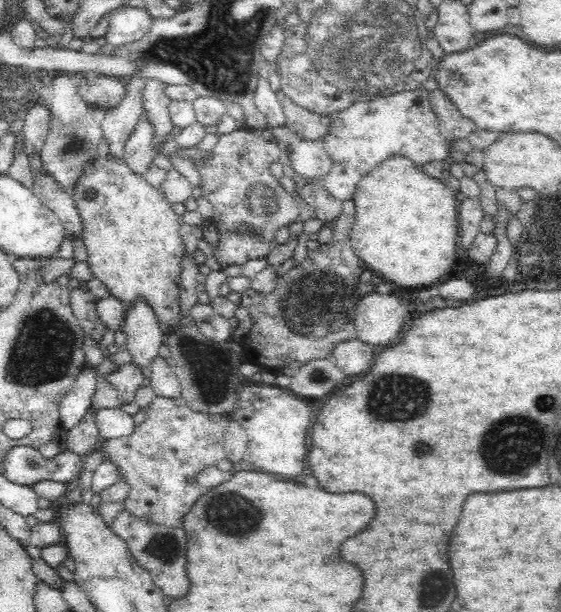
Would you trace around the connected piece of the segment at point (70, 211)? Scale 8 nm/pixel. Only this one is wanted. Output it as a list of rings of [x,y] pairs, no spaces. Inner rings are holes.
[[[42,172],[34,176],[31,192],[60,219],[65,238],[71,243],[79,243],[85,234],[85,225],[75,207],[71,194],[63,191]]]

